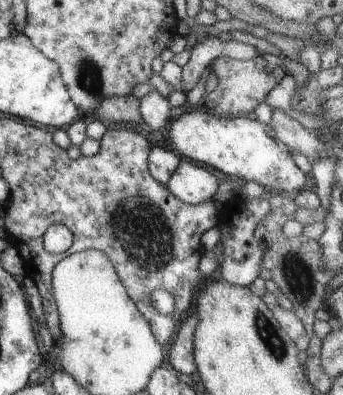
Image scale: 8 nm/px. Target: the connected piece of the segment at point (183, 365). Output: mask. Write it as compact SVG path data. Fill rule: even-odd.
M192 311L179 326L174 339L174 344L168 350L168 362L180 374L191 376L197 372L194 360L194 330L198 321L197 314Z

